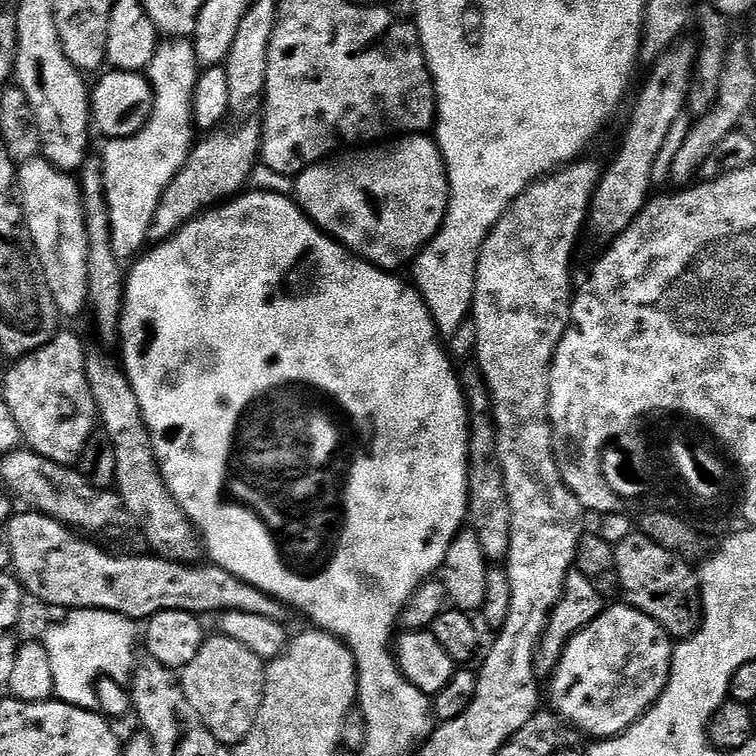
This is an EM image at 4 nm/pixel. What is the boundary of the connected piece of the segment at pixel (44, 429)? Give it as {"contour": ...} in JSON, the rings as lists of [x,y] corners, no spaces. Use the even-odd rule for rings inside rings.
{"contour":[[[60,330],[46,346],[19,357],[4,376],[2,399],[14,414],[14,422],[18,422],[23,443],[59,464],[75,465],[98,428],[87,362],[83,342],[74,333]]]}

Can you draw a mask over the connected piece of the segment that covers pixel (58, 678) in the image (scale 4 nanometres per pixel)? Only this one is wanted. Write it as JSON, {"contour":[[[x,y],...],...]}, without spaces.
{"contour":[[[78,608],[67,613],[65,620],[52,624],[48,633],[42,636],[42,642],[50,653],[50,666],[54,673],[55,699],[62,704],[78,706],[89,710],[97,707],[96,682],[102,676],[109,676],[118,683],[127,685],[134,675],[134,669],[138,663],[136,656],[136,644],[138,648],[138,628],[129,618],[120,612],[107,612],[97,608]]]}

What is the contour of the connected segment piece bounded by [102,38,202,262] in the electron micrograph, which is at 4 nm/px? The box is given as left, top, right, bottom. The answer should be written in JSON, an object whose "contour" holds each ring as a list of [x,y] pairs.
{"contour":[[[168,38],[160,43],[146,75],[156,90],[156,108],[146,122],[146,126],[138,134],[126,140],[108,140],[105,143],[102,167],[104,170],[104,188],[108,198],[108,208],[112,222],[112,241],[114,254],[122,262],[131,261],[145,251],[149,243],[148,231],[152,225],[156,211],[162,202],[164,191],[170,182],[184,169],[188,155],[192,153],[194,139],[194,115],[192,104],[196,94],[196,83],[200,80],[202,65],[197,59],[195,43],[188,38]]]}

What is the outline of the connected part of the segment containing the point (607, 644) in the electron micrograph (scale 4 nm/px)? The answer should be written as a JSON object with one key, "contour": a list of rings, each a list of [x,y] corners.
{"contour":[[[617,602],[616,605],[605,607],[604,611],[600,613],[598,618],[594,618],[594,622],[590,622],[590,626],[583,628],[578,634],[574,634],[574,638],[570,638],[570,642],[566,646],[566,650],[560,659],[560,665],[556,667],[555,672],[550,677],[552,683],[552,704],[551,707],[564,720],[567,720],[577,733],[584,732],[588,738],[611,738],[620,735],[628,727],[634,723],[639,716],[643,716],[649,708],[655,704],[656,699],[664,692],[664,687],[668,684],[668,679],[672,673],[672,650],[674,647],[673,637],[669,636],[668,632],[660,623],[654,618],[650,618],[646,614],[642,614],[642,610],[631,608],[628,604]]]}

